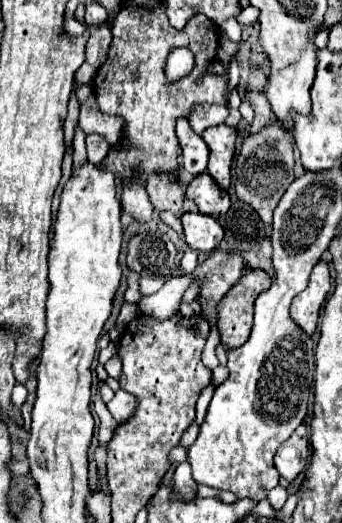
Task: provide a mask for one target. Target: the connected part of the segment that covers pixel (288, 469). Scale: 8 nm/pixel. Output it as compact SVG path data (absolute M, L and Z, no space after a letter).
M302 423L292 433L292 437L284 441L276 451L274 465L284 479L292 481L308 467L308 461L310 461L310 427Z

